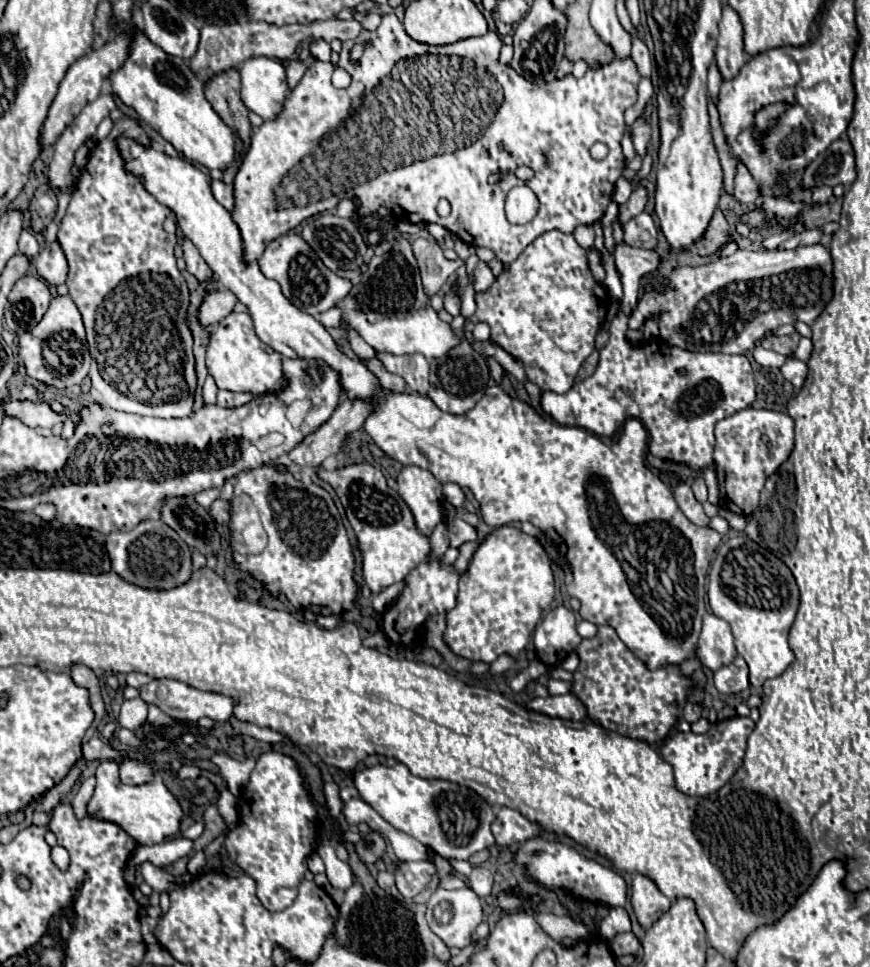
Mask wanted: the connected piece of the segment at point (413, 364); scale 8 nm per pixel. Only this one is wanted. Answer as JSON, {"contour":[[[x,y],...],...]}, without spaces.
{"contour":[[[377,352],[375,354],[385,370],[403,376],[403,380],[407,382],[409,390],[421,396],[427,396],[429,390],[429,362],[425,360],[425,356],[421,354],[407,354],[407,356],[399,356],[397,354],[389,354],[389,352]]]}

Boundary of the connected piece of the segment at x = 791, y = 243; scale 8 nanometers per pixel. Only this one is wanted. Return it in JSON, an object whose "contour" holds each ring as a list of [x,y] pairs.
{"contour":[[[803,230],[803,232],[799,232],[799,234],[795,234],[795,236],[791,236],[789,240],[785,240],[781,246],[779,246],[779,250],[795,250],[795,248],[799,248],[799,246],[809,246],[809,244],[817,244],[819,240],[821,240],[821,230]]]}

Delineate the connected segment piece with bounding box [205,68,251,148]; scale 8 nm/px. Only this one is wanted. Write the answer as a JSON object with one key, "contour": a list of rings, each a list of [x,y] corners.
{"contour":[[[229,68],[213,76],[205,84],[205,96],[209,104],[215,108],[215,112],[223,118],[223,122],[233,128],[233,132],[239,136],[239,140],[247,148],[251,140],[251,122],[247,116],[249,110],[239,98],[239,88],[241,88],[239,70]]]}

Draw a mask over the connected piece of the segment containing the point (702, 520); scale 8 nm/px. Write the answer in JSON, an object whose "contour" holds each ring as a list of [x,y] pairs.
{"contour":[[[681,482],[673,488],[673,496],[675,496],[675,502],[679,506],[679,510],[697,526],[707,526],[709,524],[709,518],[705,516],[701,504],[695,500],[693,492],[691,492],[691,486]]]}

